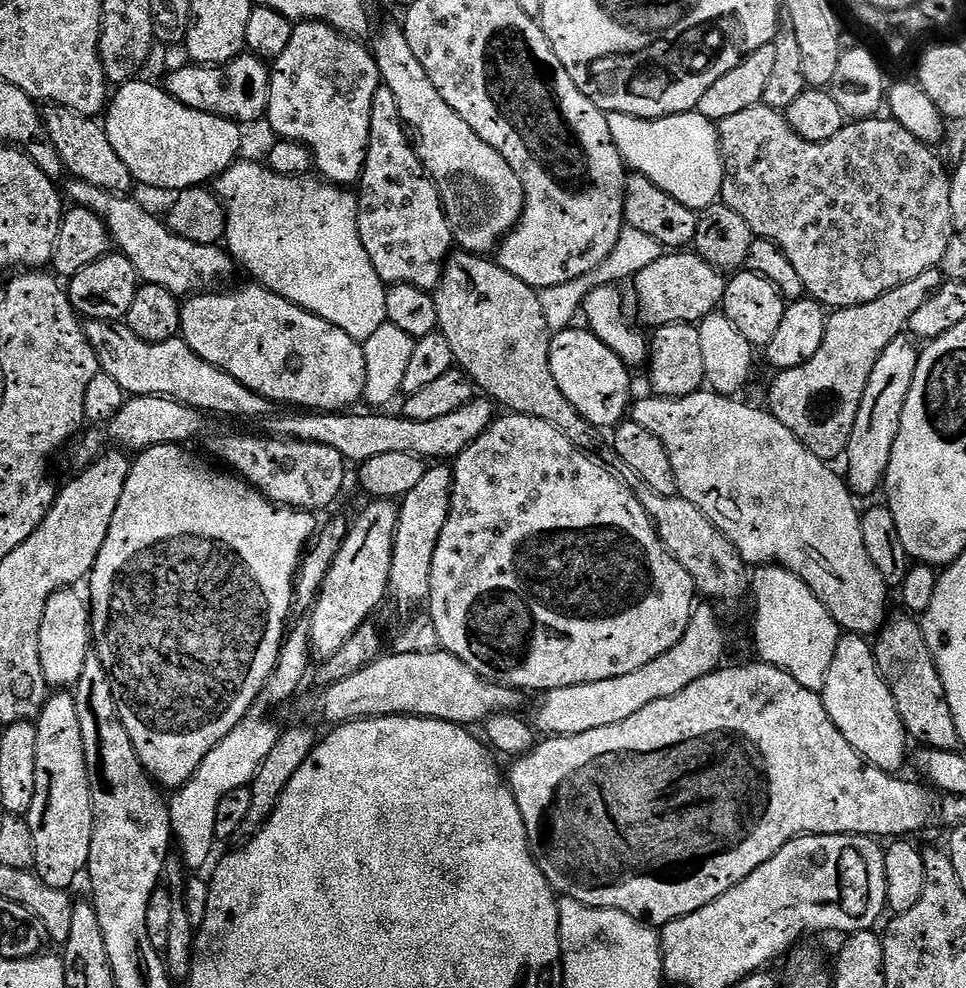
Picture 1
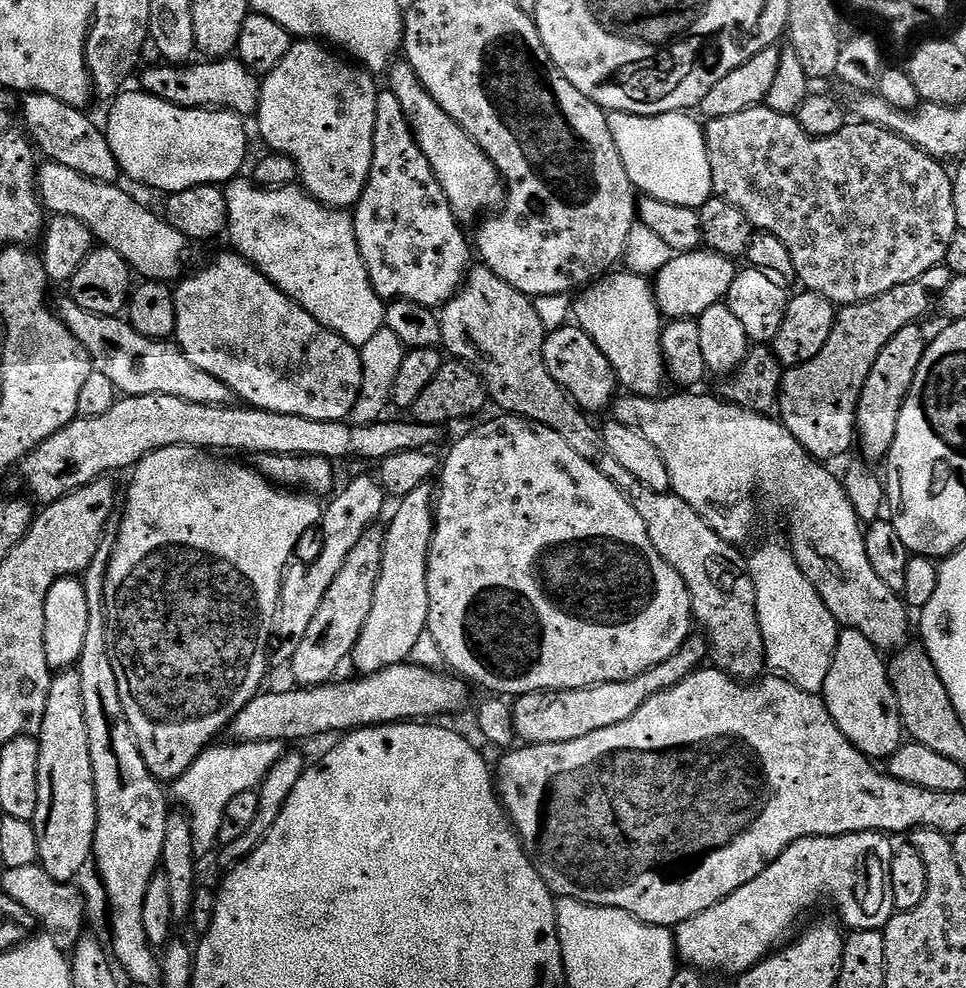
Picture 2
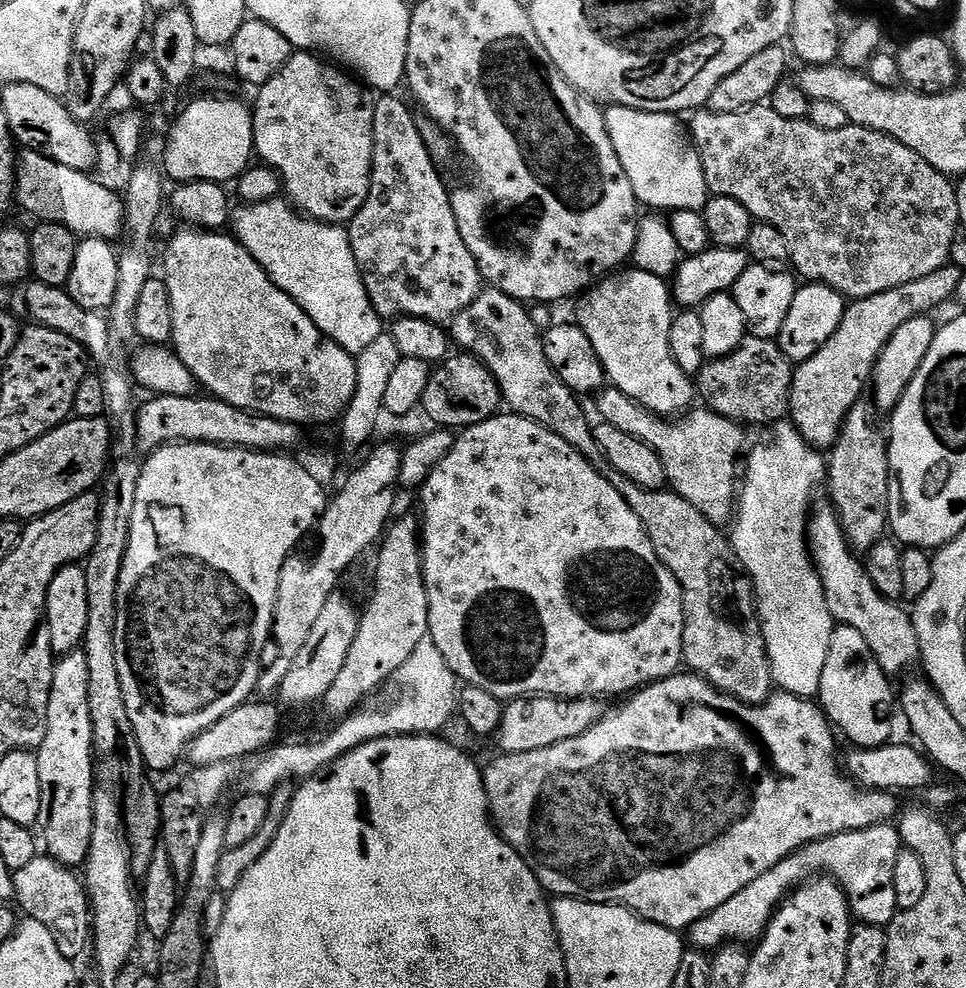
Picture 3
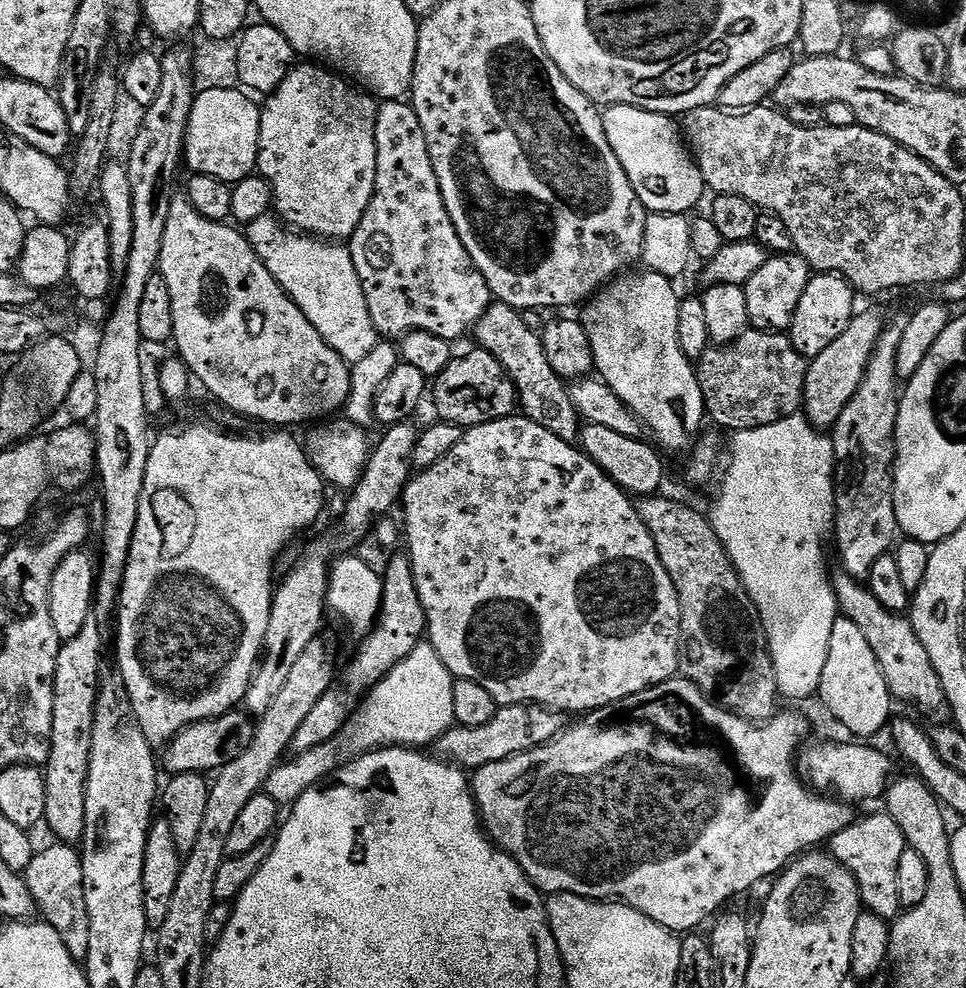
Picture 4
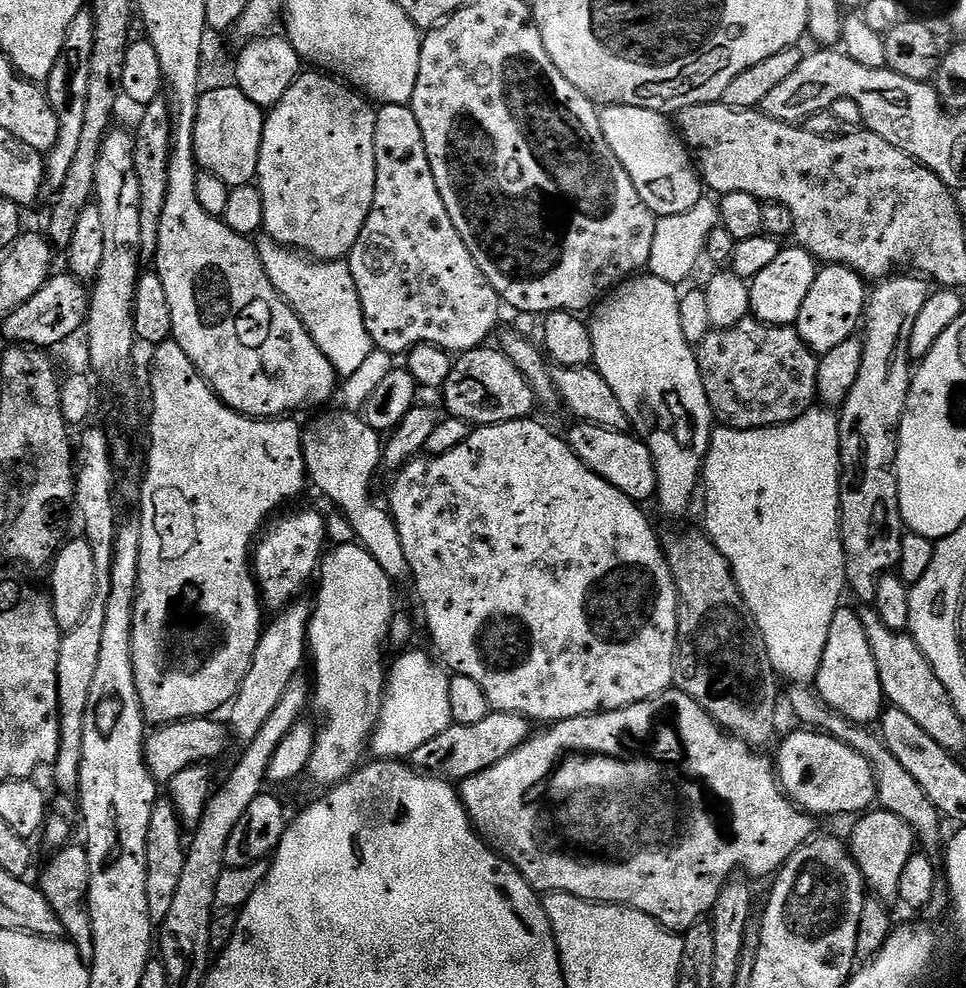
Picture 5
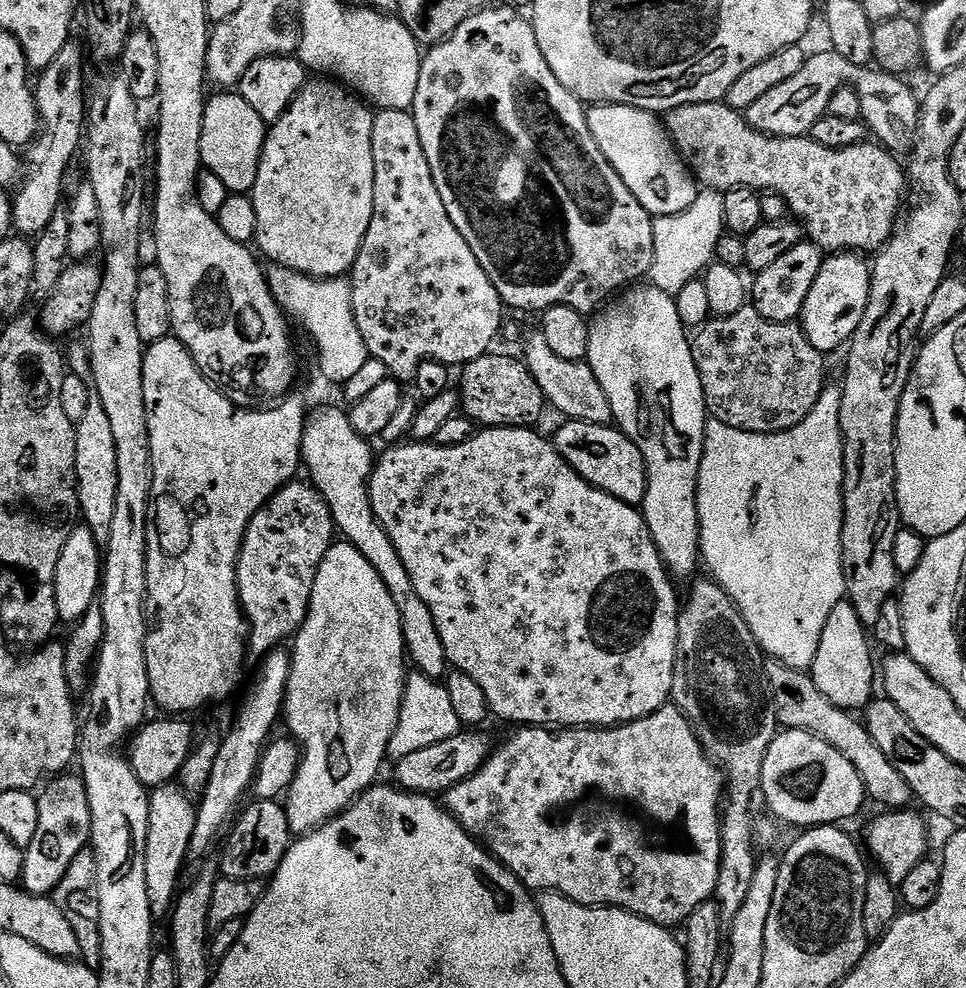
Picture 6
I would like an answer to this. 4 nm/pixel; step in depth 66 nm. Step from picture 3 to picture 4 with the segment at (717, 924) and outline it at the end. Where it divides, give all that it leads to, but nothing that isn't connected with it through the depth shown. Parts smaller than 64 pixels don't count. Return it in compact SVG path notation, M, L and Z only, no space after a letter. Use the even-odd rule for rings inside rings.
M887 814L868 816L865 820L857 819L846 830L833 836L830 851L834 859L842 862L860 887L860 903L867 911L878 914L878 918L889 922L900 915L898 898L898 862L905 850L904 835L898 830L898 822Z

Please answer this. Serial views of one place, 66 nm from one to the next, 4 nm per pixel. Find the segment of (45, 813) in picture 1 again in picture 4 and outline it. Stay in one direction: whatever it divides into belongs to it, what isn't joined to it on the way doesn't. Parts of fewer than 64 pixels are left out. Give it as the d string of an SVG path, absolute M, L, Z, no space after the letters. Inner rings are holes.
M89 618L78 638L63 641L54 674L54 714L52 715L52 745L48 763L43 769L46 782L46 814L44 824L57 841L79 845L84 839L86 818L86 774L90 762L90 742L94 724L94 706L100 695L100 658L104 654L102 625Z

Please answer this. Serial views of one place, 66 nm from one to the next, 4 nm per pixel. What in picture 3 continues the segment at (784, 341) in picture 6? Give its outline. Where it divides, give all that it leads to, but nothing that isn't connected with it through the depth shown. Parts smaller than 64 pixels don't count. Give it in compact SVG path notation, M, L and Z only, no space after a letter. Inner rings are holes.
M748 336L728 356L718 356L709 359L698 373L698 396L712 412L717 412L722 418L730 418L736 424L768 424L775 426L789 415L790 394L792 393L792 361L782 354L776 340L763 340L757 336Z

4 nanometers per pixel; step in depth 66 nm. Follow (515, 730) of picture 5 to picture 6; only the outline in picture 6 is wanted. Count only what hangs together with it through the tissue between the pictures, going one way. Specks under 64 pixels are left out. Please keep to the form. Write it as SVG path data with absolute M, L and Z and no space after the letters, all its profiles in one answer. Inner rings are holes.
M462 730L454 734L454 738L446 738L446 742L434 742L434 746L426 746L414 754L406 754L406 758L395 761L395 783L406 792L443 794L458 782L470 778L494 751L491 738L480 731L484 730Z

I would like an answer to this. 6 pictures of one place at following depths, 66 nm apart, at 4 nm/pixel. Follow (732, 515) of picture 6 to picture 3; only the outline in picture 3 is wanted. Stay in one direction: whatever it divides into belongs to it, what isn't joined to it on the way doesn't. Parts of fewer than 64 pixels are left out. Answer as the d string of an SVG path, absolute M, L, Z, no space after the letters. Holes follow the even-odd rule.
M781 422L771 429L772 440L768 440L765 444L760 444L748 456L748 473L743 473L742 483L738 488L738 499L734 504L734 519L731 521L730 543L732 551L735 552L740 560L740 566L748 573L748 579L752 581L752 590L756 594L756 606L760 613L760 625L764 631L764 641L766 642L766 650L770 658L770 666L772 667L773 685L781 692L789 692L795 696L803 696L805 698L816 698L820 694L820 683L822 682L822 669L826 666L826 654L830 654L830 638L832 637L832 629L834 621L828 603L824 597L824 587L820 581L820 575L817 574L813 565L811 556L808 555L808 522L810 513L814 508L814 499L812 495L816 492L816 487L823 485L826 480L826 460L817 449L811 444L806 443L802 438L802 434L797 430L796 425L791 422Z

